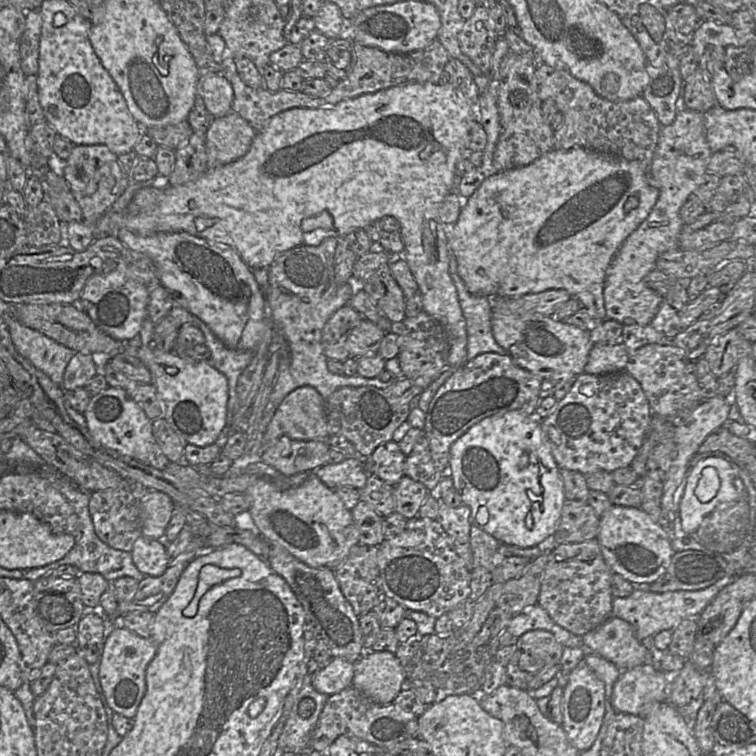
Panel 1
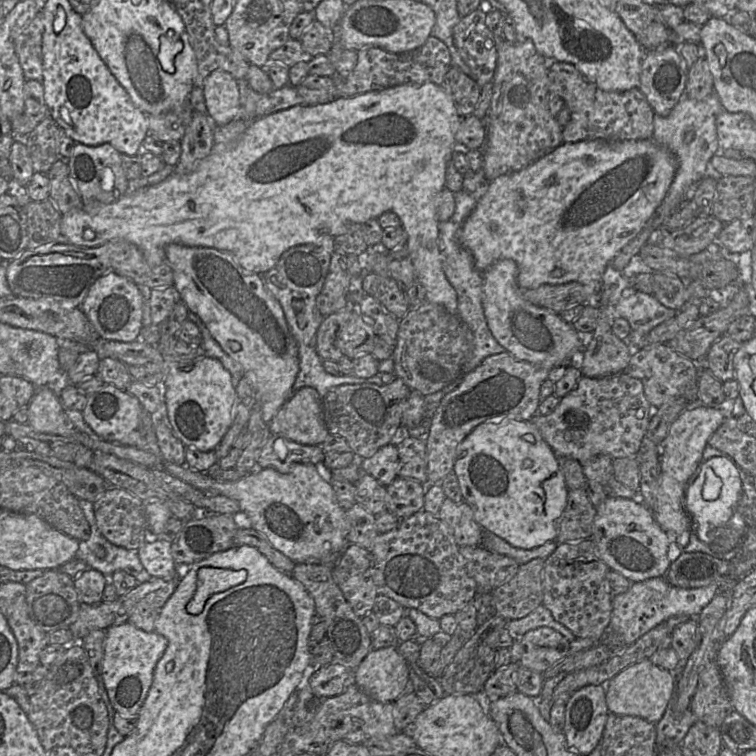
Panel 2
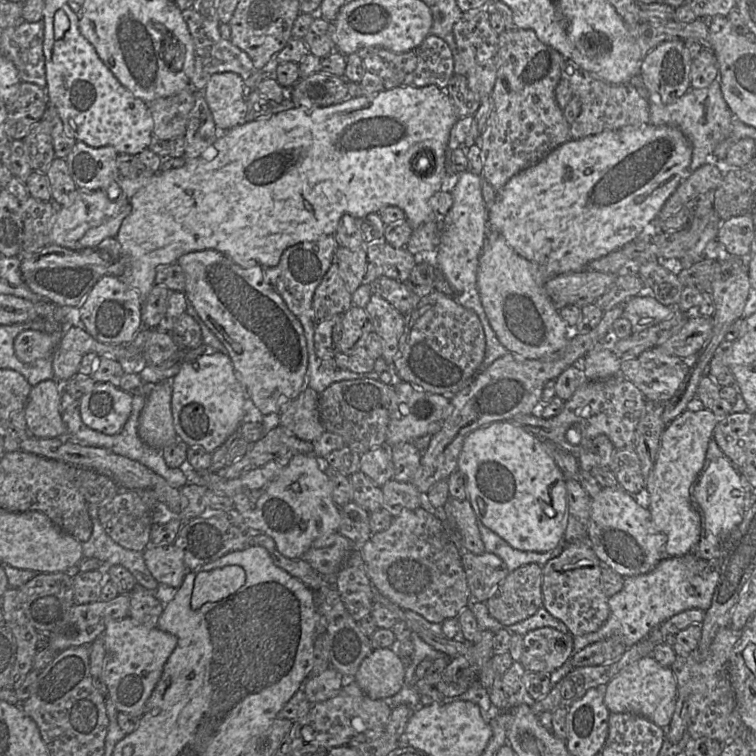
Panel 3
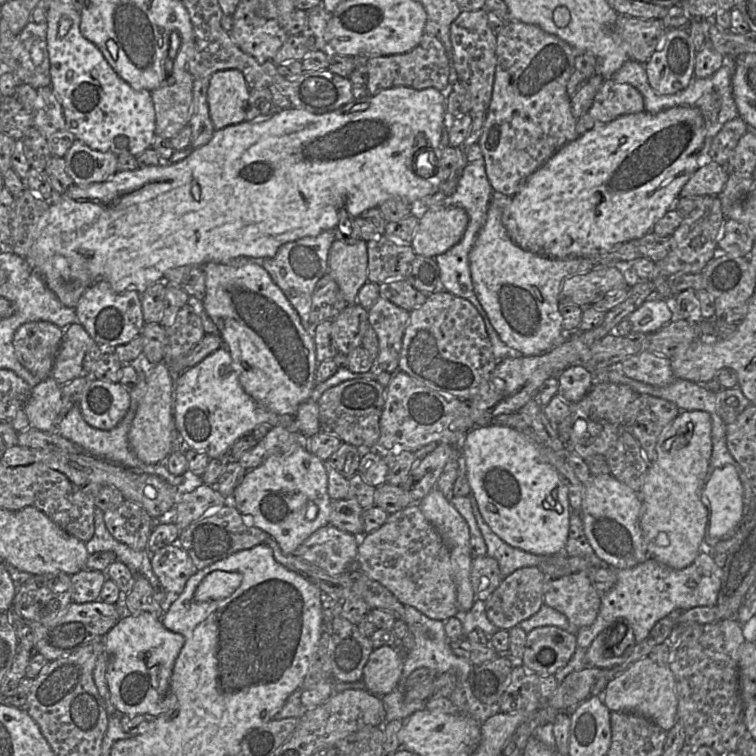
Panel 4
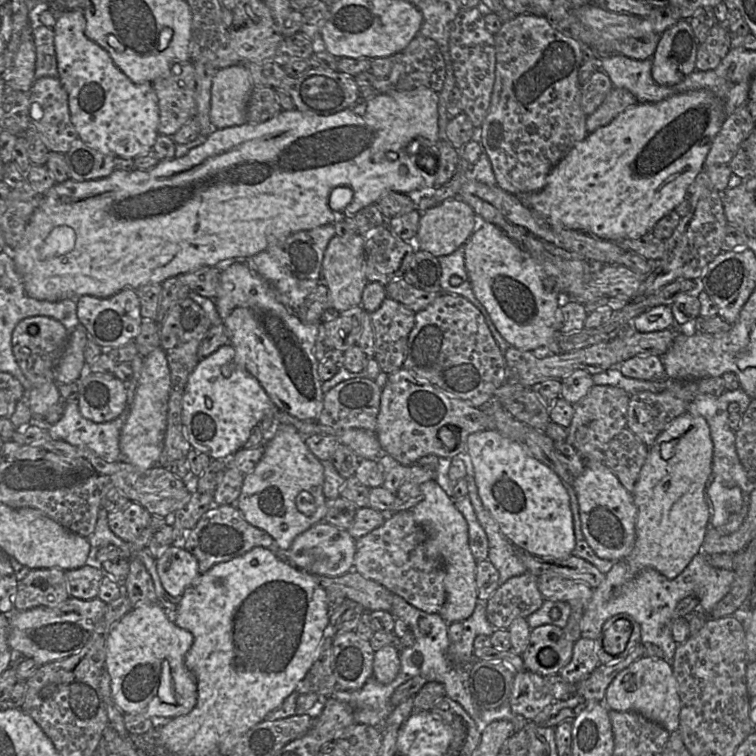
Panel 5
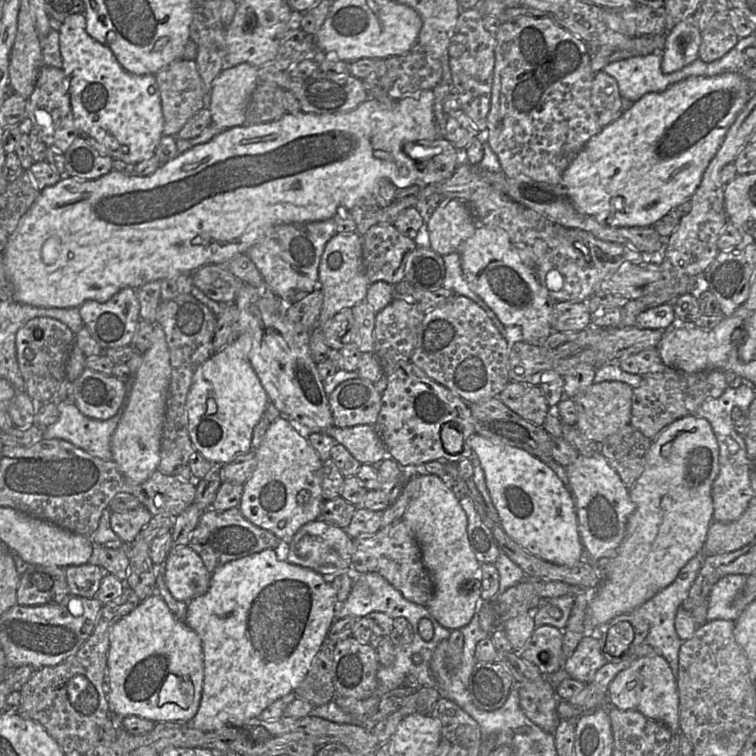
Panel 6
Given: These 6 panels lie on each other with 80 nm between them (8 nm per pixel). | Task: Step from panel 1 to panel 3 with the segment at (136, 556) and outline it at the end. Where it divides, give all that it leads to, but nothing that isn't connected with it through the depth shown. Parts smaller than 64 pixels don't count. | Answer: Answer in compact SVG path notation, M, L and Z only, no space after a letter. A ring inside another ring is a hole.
M175 544L149 545L143 556L149 571L160 584L178 589L189 572L183 551Z

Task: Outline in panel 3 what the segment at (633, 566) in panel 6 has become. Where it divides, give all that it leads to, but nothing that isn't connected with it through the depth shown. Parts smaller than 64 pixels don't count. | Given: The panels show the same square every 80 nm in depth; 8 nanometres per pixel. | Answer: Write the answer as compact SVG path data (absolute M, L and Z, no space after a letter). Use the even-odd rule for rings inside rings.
M703 409L685 410L664 430L654 469L645 490L648 493L648 509L656 529L667 536L664 556L679 557L693 551L698 544L704 523L704 514L693 496L693 489L703 473L708 444L713 437L719 419Z

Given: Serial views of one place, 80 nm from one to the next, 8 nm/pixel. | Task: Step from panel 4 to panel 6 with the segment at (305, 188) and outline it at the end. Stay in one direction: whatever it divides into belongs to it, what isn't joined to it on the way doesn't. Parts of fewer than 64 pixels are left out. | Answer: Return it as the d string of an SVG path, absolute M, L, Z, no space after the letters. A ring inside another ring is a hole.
M425 89L416 95L390 103L367 99L355 109L345 113L319 115L302 111L287 112L276 121L254 125L244 124L222 130L209 142L196 145L179 154L176 158L161 165L149 176L127 175L114 169L95 180L76 179L64 175L59 182L40 191L39 196L21 218L15 231L9 235L6 248L2 252L4 270L12 289L13 299L18 303L43 308L80 307L86 300L104 303L126 287L138 289L147 282L171 279L183 273L193 273L207 264L224 264L233 257L246 253L252 245L276 226L325 221L334 218L337 213L342 211L350 212L360 199L375 193L376 186L381 179L388 179L398 190L416 185L420 183L418 161L408 155L405 146L423 140L434 141L442 138L434 116L434 101L433 90ZM51 236L56 236L59 240L59 253L53 262L48 263L43 260L41 249L45 240Z

